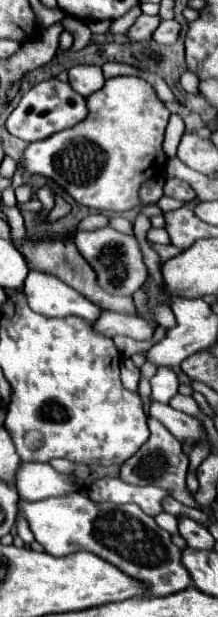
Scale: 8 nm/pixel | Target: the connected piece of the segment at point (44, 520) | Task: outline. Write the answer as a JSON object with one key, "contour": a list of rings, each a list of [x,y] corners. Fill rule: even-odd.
{"contour":[[[72,493],[34,503],[18,503],[18,507],[28,519],[36,541],[50,555],[64,557],[76,551],[90,551],[122,569],[126,575],[146,581],[150,597],[172,595],[192,585],[190,575],[182,569],[180,549],[172,543],[170,533],[160,529],[150,515],[138,509],[138,505],[94,503],[82,493]]]}

